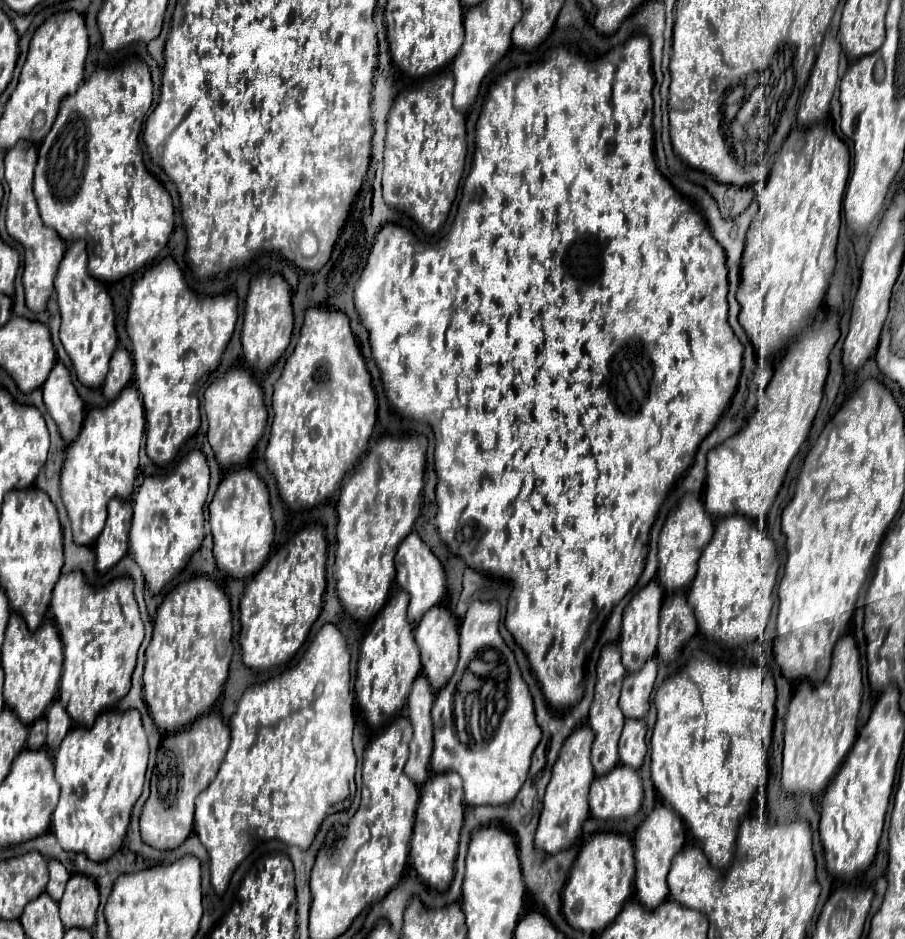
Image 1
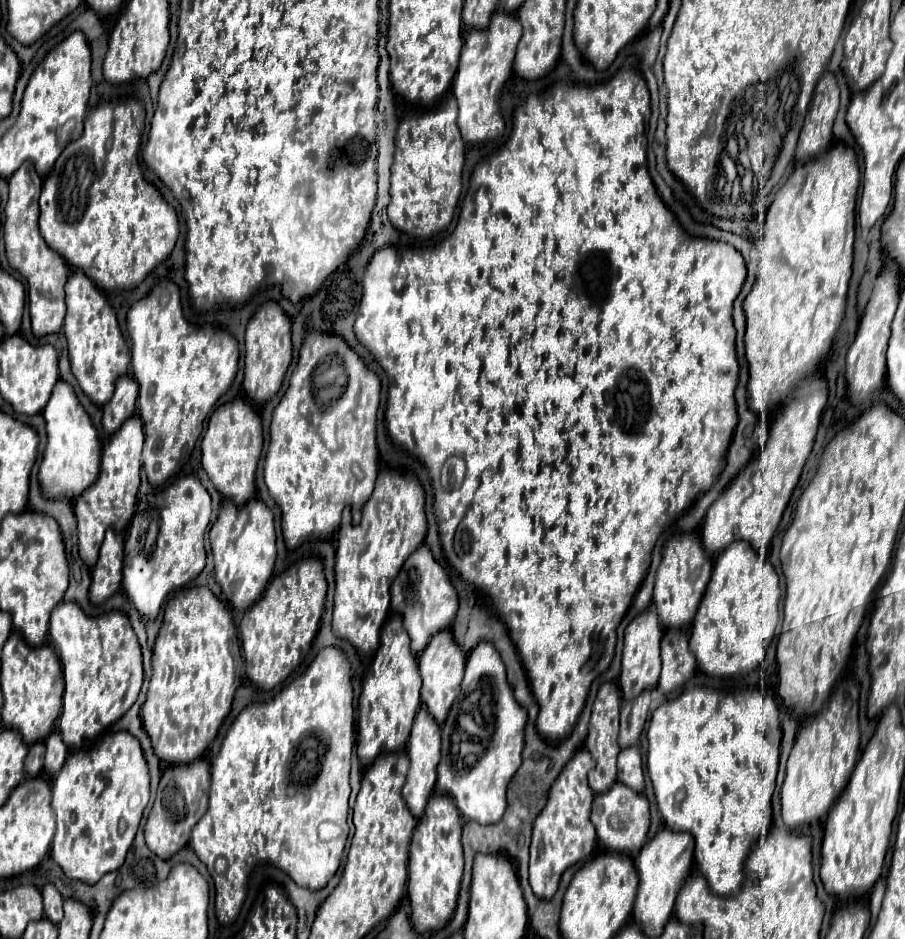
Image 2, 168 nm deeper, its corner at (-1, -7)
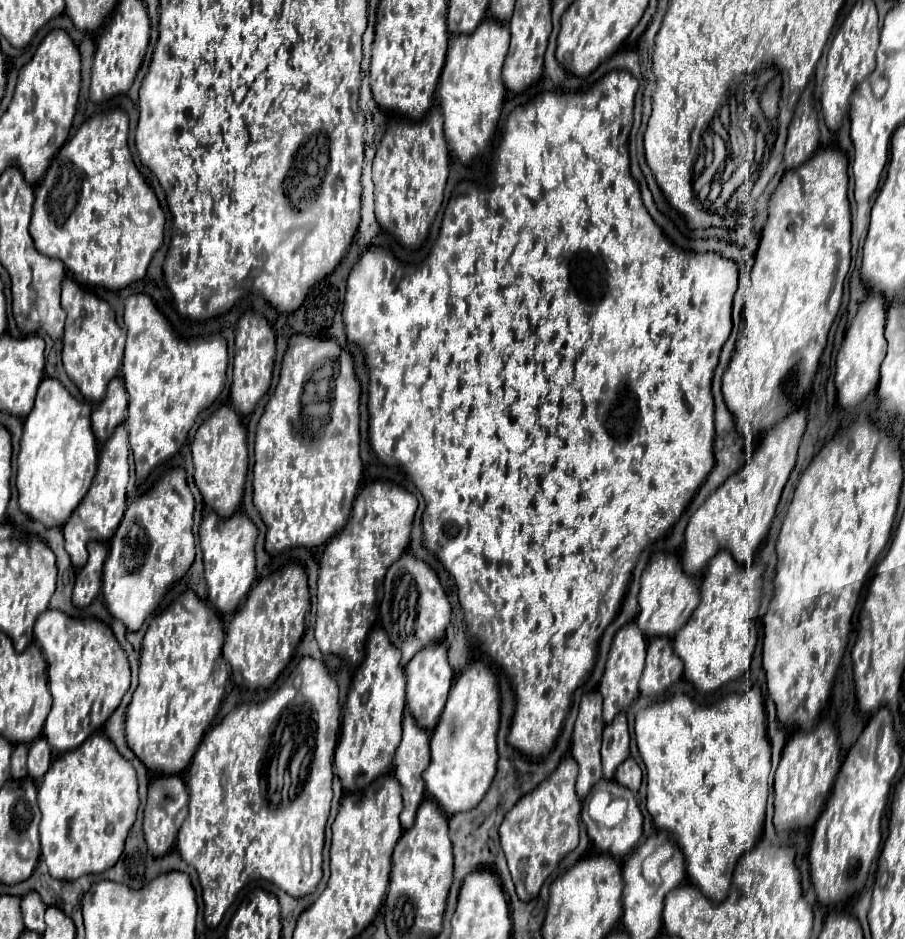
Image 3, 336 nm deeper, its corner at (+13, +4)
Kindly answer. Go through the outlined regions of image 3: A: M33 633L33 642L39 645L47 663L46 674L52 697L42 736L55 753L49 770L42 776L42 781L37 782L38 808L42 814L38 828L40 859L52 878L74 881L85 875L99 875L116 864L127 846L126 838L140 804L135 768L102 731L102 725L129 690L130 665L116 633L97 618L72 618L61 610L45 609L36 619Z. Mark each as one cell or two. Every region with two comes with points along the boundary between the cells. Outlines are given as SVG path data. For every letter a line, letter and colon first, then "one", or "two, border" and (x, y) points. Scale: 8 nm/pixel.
A: two, border (101, 731), (95, 731), (79, 747), (71, 751), (55, 754)

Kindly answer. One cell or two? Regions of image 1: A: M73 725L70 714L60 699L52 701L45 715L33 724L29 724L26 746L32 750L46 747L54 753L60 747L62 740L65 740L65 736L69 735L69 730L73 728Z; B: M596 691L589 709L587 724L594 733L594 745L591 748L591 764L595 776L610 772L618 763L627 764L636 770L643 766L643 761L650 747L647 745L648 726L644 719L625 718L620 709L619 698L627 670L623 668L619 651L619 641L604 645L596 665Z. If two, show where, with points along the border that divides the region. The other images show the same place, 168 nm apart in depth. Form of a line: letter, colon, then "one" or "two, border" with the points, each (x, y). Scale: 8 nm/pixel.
A: two, border (45, 715), (46, 737), (44, 744), (46, 746)
B: two, border (625, 718), (617, 744), (619, 762)

